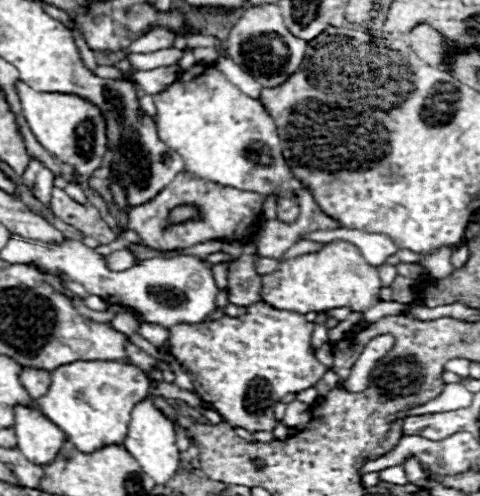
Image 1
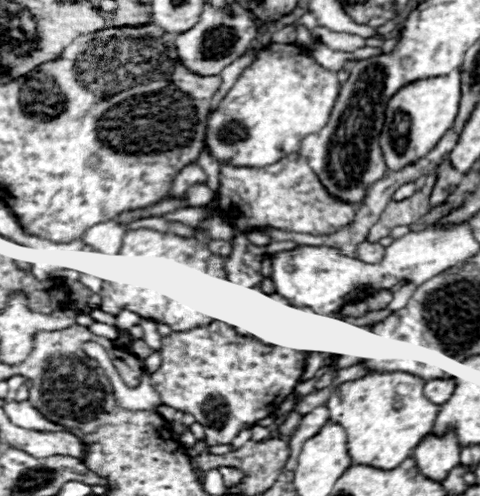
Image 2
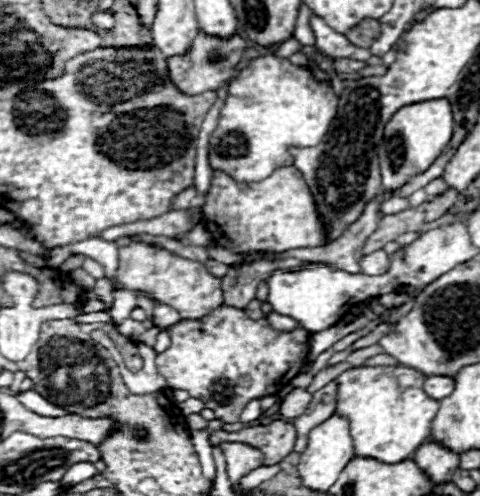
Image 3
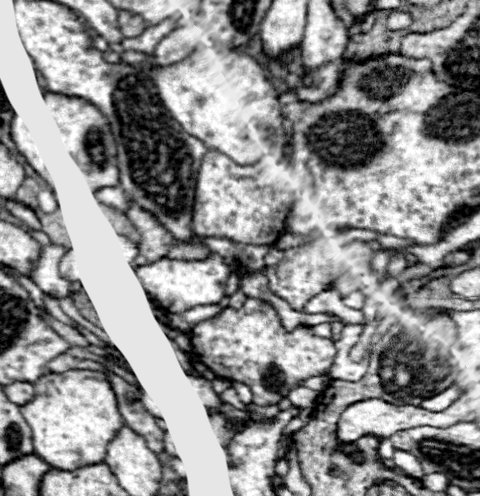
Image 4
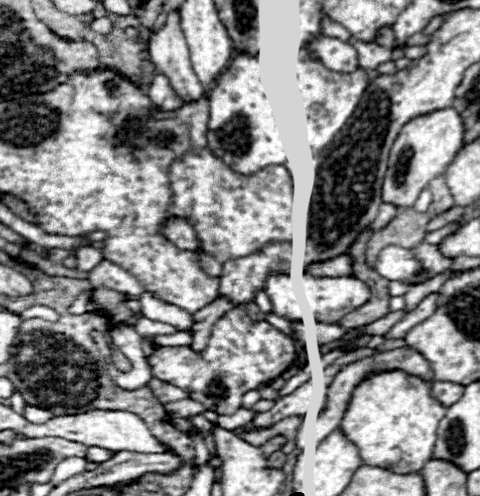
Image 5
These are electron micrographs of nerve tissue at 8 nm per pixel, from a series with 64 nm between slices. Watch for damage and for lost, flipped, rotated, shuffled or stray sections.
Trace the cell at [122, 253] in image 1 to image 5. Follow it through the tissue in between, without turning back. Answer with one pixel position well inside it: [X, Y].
[399, 265]

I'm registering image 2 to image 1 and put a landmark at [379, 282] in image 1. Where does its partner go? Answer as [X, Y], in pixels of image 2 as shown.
[97, 291]

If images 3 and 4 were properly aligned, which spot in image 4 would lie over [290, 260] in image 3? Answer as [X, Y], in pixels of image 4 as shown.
[209, 247]

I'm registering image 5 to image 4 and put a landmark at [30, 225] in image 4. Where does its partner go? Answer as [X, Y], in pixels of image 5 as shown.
[438, 224]

